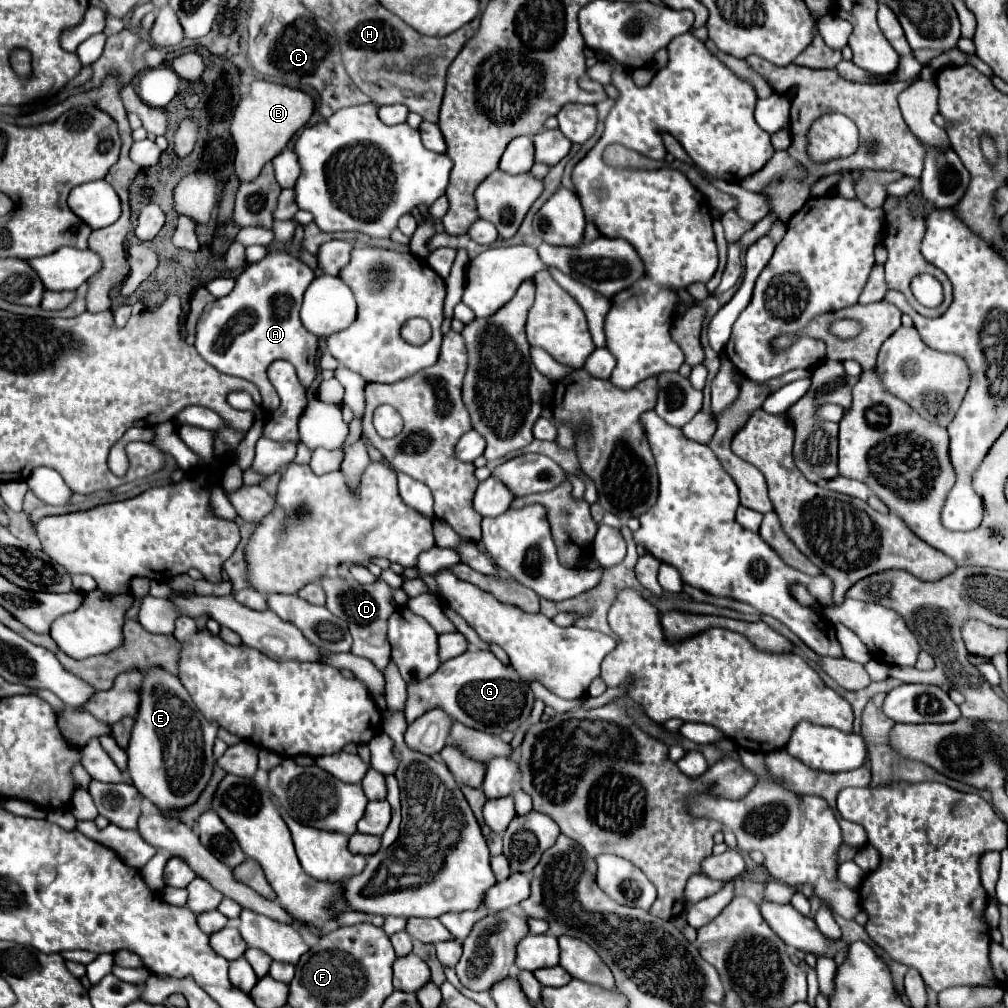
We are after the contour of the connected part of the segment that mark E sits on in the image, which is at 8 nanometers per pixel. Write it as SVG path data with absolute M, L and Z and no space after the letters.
M152 669L152 673L146 671L142 705L126 749L128 771L134 787L158 809L178 811L194 805L212 777L216 763L212 745L216 733L218 725L202 717L190 693L174 675L162 669Z

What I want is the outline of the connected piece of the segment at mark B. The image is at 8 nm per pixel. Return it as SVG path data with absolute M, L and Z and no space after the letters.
M254 81L250 93L238 103L234 119L232 119L232 137L236 143L236 175L240 181L256 179L262 167L272 161L282 149L286 149L288 141L300 131L314 113L314 99L312 95L292 89L278 83L268 81Z

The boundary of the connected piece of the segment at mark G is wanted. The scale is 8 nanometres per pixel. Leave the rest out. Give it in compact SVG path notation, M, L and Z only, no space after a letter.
M466 651L450 661L444 661L428 679L408 685L404 715L406 721L412 723L428 709L440 707L454 717L454 721L462 721L462 725L470 729L500 735L502 731L516 733L520 727L524 727L530 719L532 705L532 689L518 677L512 665L504 665L492 651Z

